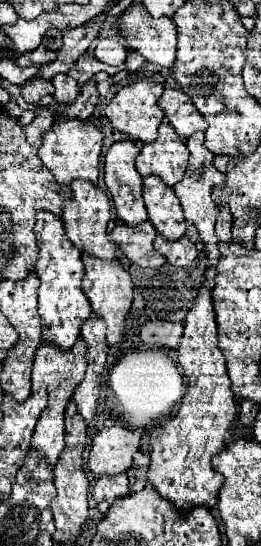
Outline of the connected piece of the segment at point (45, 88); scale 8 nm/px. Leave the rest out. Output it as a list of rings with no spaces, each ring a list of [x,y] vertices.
[[[32,80],[32,82],[28,82],[28,86],[24,86],[22,96],[26,102],[36,104],[42,96],[52,94],[52,90],[54,90],[54,86],[50,80]]]

